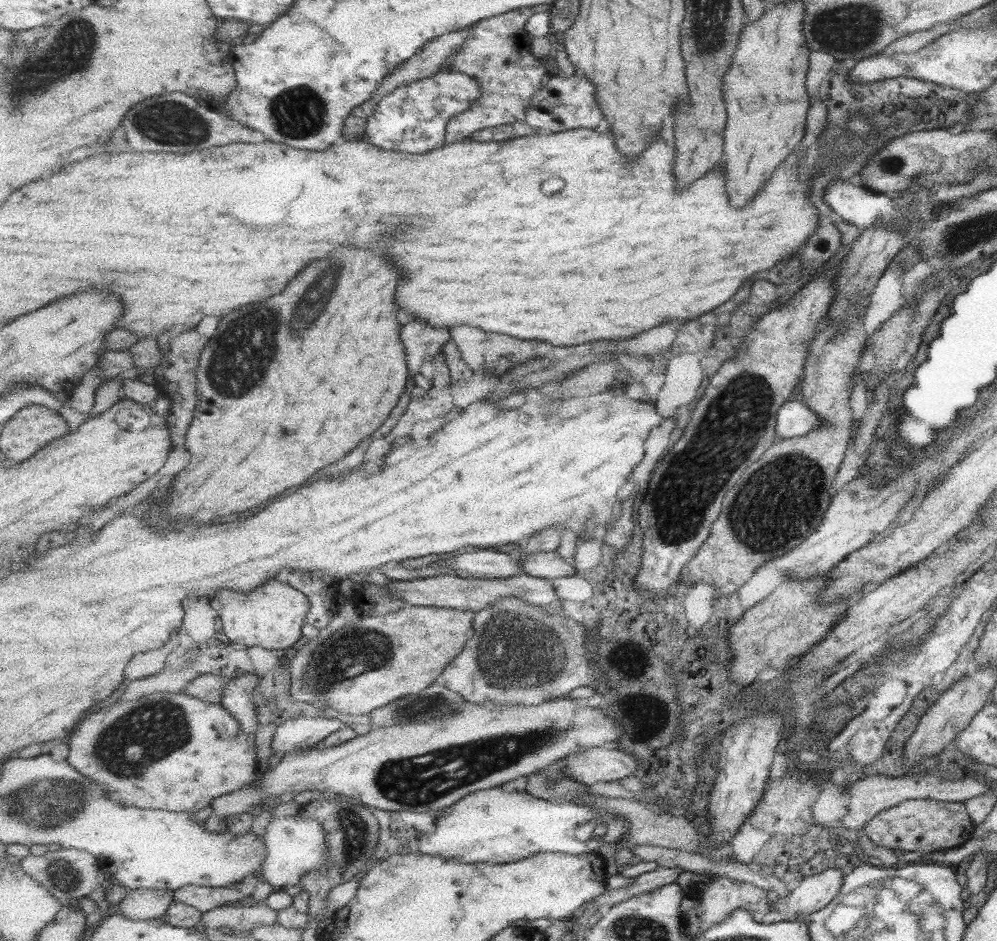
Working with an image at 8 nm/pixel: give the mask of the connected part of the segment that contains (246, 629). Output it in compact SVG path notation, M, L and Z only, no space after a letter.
M267 580L267 584L253 592L231 592L221 590L211 600L211 606L223 624L224 634L235 646L264 646L269 650L288 649L303 644L303 625L310 613L310 599L301 590L281 580Z

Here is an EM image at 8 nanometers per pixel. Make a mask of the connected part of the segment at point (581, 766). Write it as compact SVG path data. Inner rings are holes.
M603 746L567 755L564 772L587 786L593 786L597 782L613 782L627 778L635 772L637 766L639 762L635 760L635 756L611 746Z

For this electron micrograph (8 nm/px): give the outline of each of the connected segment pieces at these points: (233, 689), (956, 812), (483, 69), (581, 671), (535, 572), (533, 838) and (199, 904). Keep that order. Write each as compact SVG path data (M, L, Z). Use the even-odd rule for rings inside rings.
M244 674L231 679L231 682L226 684L226 690L223 691L220 703L239 721L241 730L247 734L255 734L258 731L260 722L256 713L256 699L251 695L251 691L247 689L250 684L255 684L255 681L260 680L260 676L254 674Z
M932 798L910 799L882 810L862 828L873 844L885 848L927 854L963 844L972 836L973 825L962 802L947 802Z
M525 7L479 21L471 26L465 46L447 60L442 70L455 70L477 79L482 95L470 110L451 118L446 126L445 144L469 140L469 136L479 130L525 122L525 111L531 107L535 93L543 88L548 76L542 58L532 54L532 36L526 26L533 15L531 7Z
M519 598L501 599L497 605L486 606L485 610L477 612L476 619L474 620L474 632L470 635L466 648L463 649L462 654L451 665L447 665L447 669L443 671L443 675L435 683L442 684L458 692L463 698L467 698L471 702L493 700L493 702L498 702L499 704L526 704L527 706L535 704L537 706L537 704L543 704L545 701L551 701L554 698L566 695L571 690L579 688L579 686L591 686L591 682L595 682L595 672L593 672L593 668L589 664L589 654L587 654L588 638L588 628L581 626L581 622L577 624L569 613L549 614L545 612L543 607L527 603Z
M555 551L531 554L519 559L523 562L523 573L542 579L555 580L559 577L577 575L577 568L571 561L563 560Z
M502 785L495 787L494 789L487 789L487 790L480 790L479 792L471 793L465 800L459 800L454 805L451 806L451 810L448 812L441 812L441 815L435 819L435 831L430 835L427 832L423 833L419 831L417 833L417 837L415 840L419 842L419 848L413 848L413 850L419 850L419 852L423 854L449 858L449 860L461 860L461 862L515 862L515 860L521 860L522 858L529 858L537 853L565 853L565 854L583 854L583 853L590 853L596 850L603 845L608 845L614 842L617 842L622 839L623 835L628 833L630 829L630 823L625 819L625 817L619 817L619 815L615 815L615 812L608 812L608 810L600 810L600 808L594 808L594 806L590 806L590 803L583 803L583 802L565 802L565 803L555 803L544 798L536 797L531 793L521 792L520 790L505 790ZM589 820L598 820L600 822L600 826L597 827L597 834L598 837L593 838L587 841L579 841L575 838L575 828L577 826L581 826L581 824L585 824L589 822Z
M187 885L174 891L174 900L180 900L189 906L197 908L202 913L227 904L236 904L245 898L241 890L227 887L210 887Z

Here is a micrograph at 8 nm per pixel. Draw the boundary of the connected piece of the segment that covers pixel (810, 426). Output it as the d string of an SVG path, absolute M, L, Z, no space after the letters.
M788 398L779 408L775 432L783 439L793 439L810 433L822 425L820 418L811 412L803 402Z

